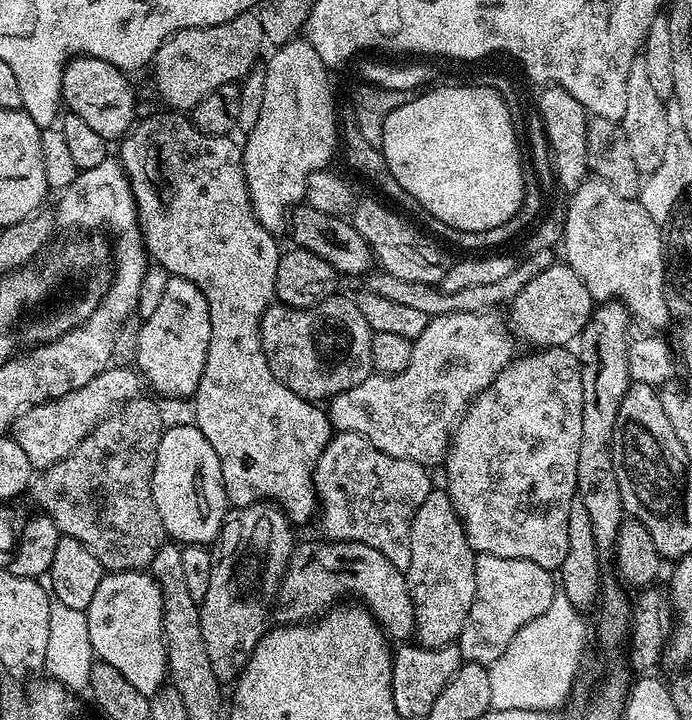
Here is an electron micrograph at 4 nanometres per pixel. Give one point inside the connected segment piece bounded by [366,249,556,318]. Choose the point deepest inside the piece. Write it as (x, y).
(431, 300)

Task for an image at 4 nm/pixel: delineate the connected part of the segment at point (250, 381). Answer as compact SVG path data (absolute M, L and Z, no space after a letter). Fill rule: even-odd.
M163 110L164 112L152 112L148 117L143 120L143 118L137 119L133 123L130 131L119 141L118 147L120 147L120 153L118 153L118 159L121 166L124 168L124 173L128 176L128 181L132 187L132 197L136 200L136 219L140 222L140 232L144 238L145 249L150 253L151 259L155 263L161 264L163 268L168 272L169 276L181 276L186 278L190 282L194 282L194 286L198 286L198 290L202 290L202 294L206 298L206 306L210 310L210 346L208 347L208 353L206 354L206 366L202 370L202 378L198 382L198 390L194 397L194 403L196 403L196 417L194 417L194 423L198 431L203 434L206 438L206 442L210 442L210 446L214 446L214 454L218 454L218 462L220 463L220 469L222 470L222 482L224 483L224 489L228 495L229 505L235 506L237 508L244 508L248 504L259 504L261 502L271 502L275 507L279 508L285 516L288 517L289 521L293 525L299 526L299 524L304 524L312 515L317 515L318 512L318 497L316 495L316 483L312 480L312 476L316 473L316 463L318 458L326 450L326 446L332 441L334 435L334 429L332 426L331 420L328 419L327 411L319 403L303 400L298 394L294 394L294 390L290 390L282 382L278 382L278 378L274 378L274 374L270 370L270 366L266 362L266 354L264 353L264 347L260 341L260 319L264 316L265 309L268 308L269 304L273 303L274 297L276 295L276 275L278 274L278 262L282 255L282 248L279 248L276 245L277 237L271 232L267 232L265 228L261 226L258 222L258 218L252 213L251 204L248 201L248 188L244 182L244 158L242 155L242 148L239 143L235 144L232 141L233 137L231 135L226 136L211 136L205 132L199 132L195 124L192 123L191 119L185 113L178 112L175 110Z

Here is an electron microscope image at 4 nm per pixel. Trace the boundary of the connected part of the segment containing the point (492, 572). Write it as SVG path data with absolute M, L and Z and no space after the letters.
M477 555L476 593L458 641L465 661L491 666L495 660L502 658L514 634L518 634L526 622L534 622L538 614L546 614L557 590L558 584L553 573L538 566L538 562Z

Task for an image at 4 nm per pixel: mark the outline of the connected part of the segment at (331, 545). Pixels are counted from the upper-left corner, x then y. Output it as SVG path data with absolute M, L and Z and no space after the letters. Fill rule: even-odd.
M321 538L321 540L308 540L305 544L297 543L293 547L284 574L280 577L280 586L276 590L274 600L275 603L280 603L280 608L284 612L296 611L300 615L297 617L314 618L335 601L332 600L335 596L340 596L343 592L357 592L358 595L364 596L363 607L375 616L381 628L393 641L404 642L413 635L414 606L410 598L407 575L400 572L398 566L394 566L394 562L386 558L386 554L378 554L374 546L366 546L357 540Z

